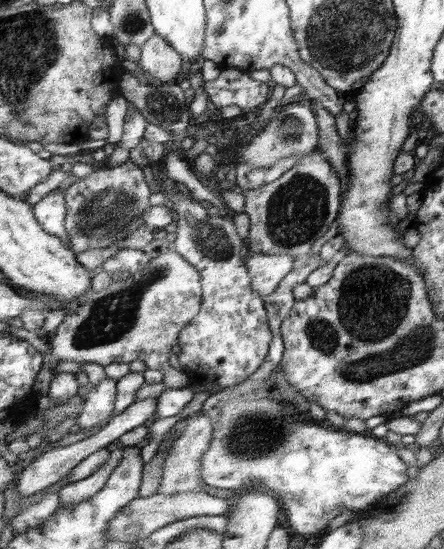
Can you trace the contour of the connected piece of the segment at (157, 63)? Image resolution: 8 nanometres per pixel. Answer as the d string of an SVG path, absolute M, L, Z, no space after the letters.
M152 35L141 46L142 55L137 62L157 82L172 82L182 69L182 57L160 35Z

